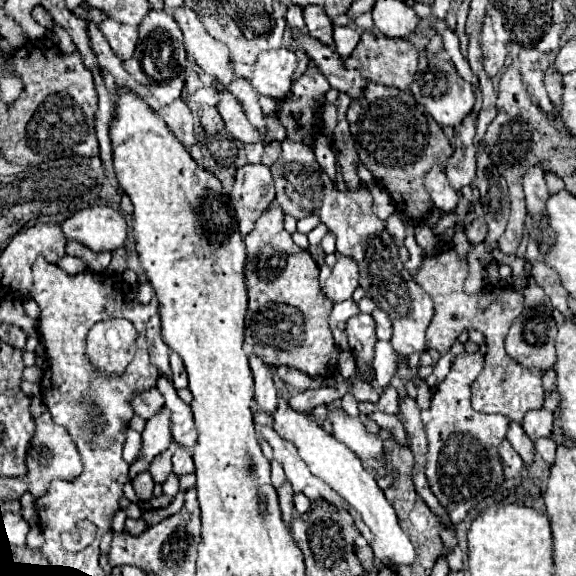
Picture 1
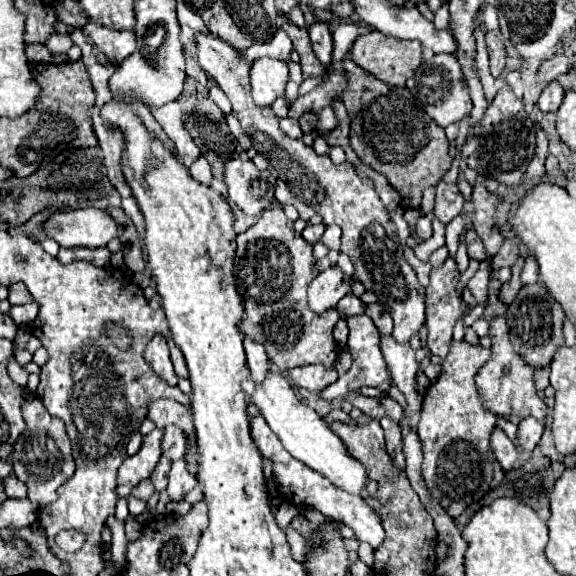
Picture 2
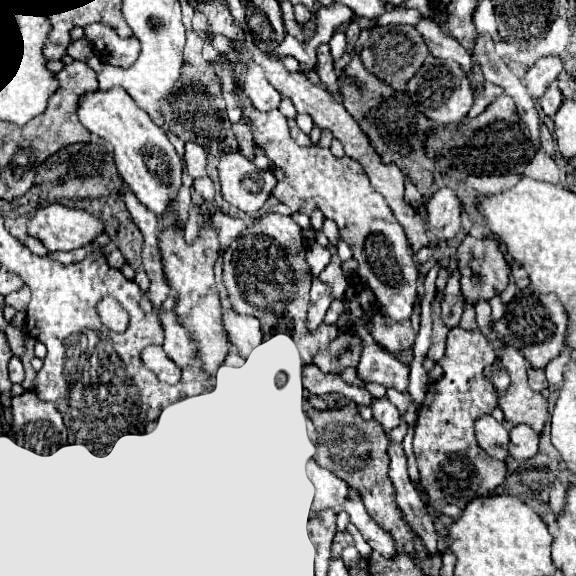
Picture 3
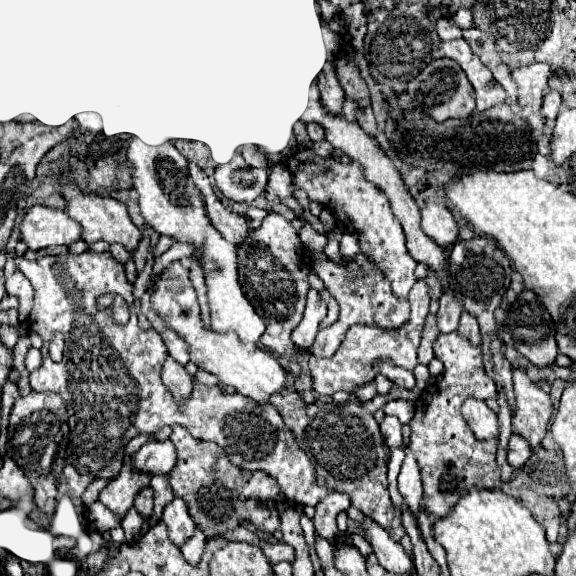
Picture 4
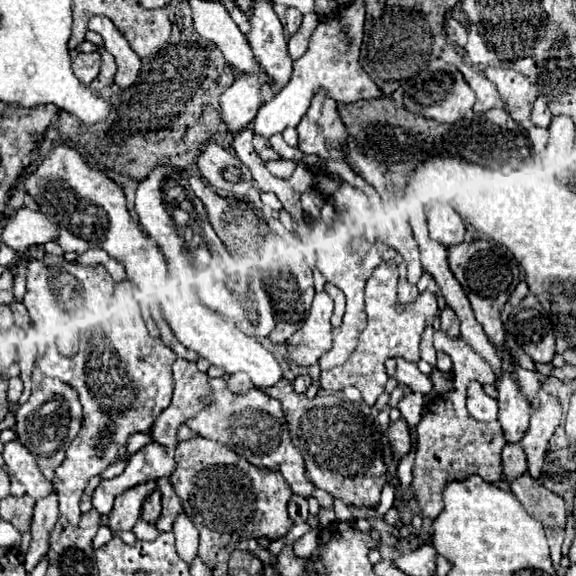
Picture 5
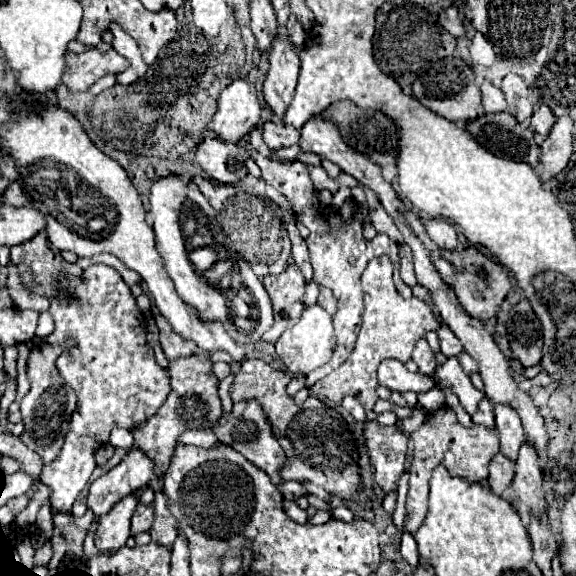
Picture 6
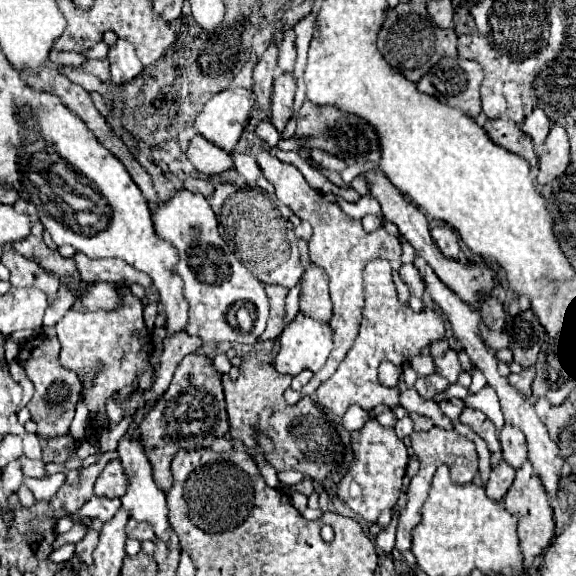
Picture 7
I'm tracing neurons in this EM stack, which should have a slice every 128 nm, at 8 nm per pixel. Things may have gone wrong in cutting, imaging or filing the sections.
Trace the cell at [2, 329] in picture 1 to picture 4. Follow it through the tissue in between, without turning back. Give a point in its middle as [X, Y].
[22, 146]

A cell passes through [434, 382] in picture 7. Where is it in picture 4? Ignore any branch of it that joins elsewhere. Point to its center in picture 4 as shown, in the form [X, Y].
[399, 377]

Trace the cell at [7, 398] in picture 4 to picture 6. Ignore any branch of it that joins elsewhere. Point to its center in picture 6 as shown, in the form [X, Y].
[11, 354]

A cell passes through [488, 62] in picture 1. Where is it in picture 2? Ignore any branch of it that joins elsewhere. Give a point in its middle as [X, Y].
[496, 47]

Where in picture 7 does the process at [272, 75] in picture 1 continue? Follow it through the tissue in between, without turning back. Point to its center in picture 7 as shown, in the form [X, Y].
[224, 118]

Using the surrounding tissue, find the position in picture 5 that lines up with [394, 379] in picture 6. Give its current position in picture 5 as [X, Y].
[401, 377]

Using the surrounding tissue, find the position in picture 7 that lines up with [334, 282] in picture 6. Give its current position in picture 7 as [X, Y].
[334, 282]

